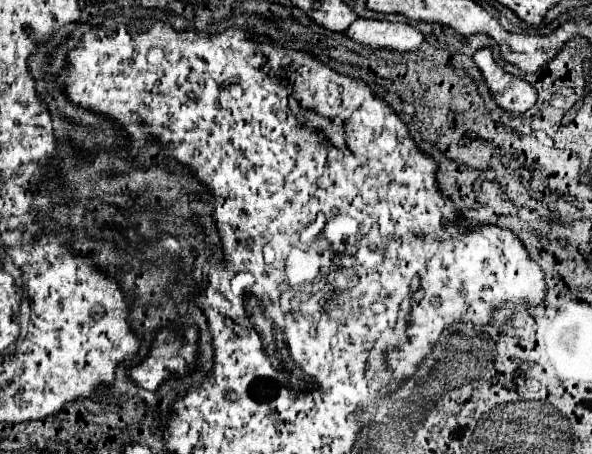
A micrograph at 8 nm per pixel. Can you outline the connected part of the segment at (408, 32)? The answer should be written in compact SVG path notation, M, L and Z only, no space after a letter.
M368 18L354 20L344 34L352 42L368 46L372 50L388 50L400 54L414 52L424 42L424 36L408 24L392 24L392 22L368 20Z

